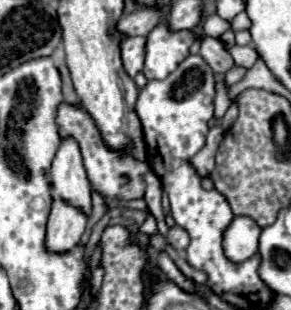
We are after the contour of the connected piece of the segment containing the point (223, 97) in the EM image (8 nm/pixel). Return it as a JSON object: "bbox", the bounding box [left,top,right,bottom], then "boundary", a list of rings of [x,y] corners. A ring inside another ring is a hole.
{"bbox":[214,81,230,119],"boundary":[[[218,81],[216,83],[216,99],[214,99],[214,119],[222,119],[224,117],[224,113],[226,113],[226,109],[228,109],[228,105],[230,105],[230,99],[228,99],[228,89],[224,87],[224,83],[222,81]]]}

